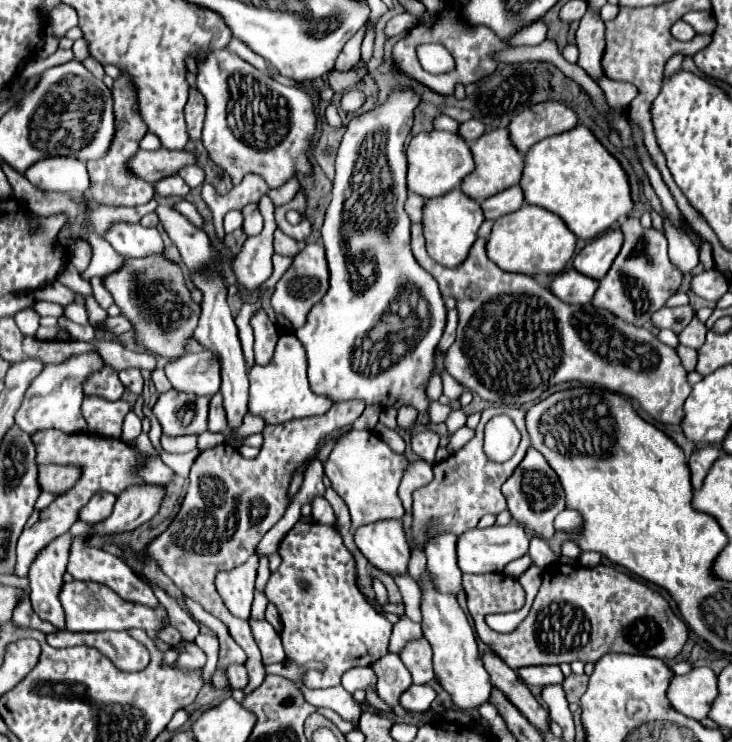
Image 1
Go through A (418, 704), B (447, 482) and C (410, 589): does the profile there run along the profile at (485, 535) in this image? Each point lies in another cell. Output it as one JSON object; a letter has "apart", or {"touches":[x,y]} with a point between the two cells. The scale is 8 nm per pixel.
{"A":"apart","B":{"touches":[467,530]},"C":"apart"}

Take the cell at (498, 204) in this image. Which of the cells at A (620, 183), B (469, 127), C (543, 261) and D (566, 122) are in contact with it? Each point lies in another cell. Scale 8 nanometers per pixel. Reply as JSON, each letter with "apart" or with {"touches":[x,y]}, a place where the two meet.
{"A":{"touches":[523,192]},"B":"apart","C":{"touches":[511,212]},"D":"apart"}

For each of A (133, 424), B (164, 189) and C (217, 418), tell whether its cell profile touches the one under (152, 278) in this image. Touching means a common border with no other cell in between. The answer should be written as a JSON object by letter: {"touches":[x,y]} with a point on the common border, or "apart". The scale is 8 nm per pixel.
{"A":"apart","B":"apart","C":"apart"}

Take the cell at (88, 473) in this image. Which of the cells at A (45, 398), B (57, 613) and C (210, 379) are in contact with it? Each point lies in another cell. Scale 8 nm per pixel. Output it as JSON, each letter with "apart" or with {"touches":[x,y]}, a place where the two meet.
{"A":{"touches":[60,430]},"B":{"touches":[42,549]},"C":"apart"}

